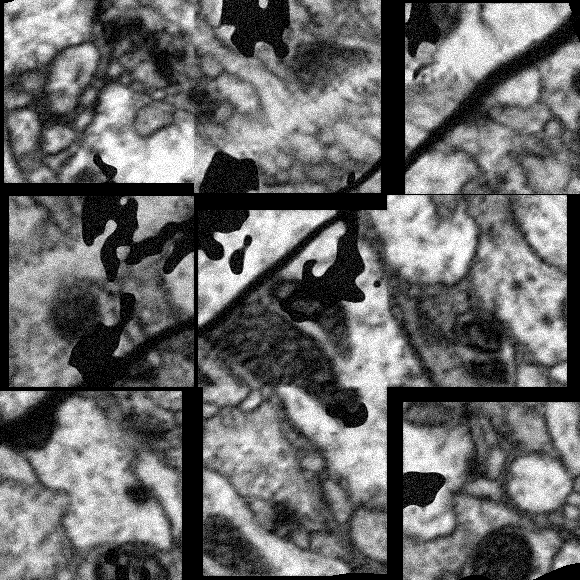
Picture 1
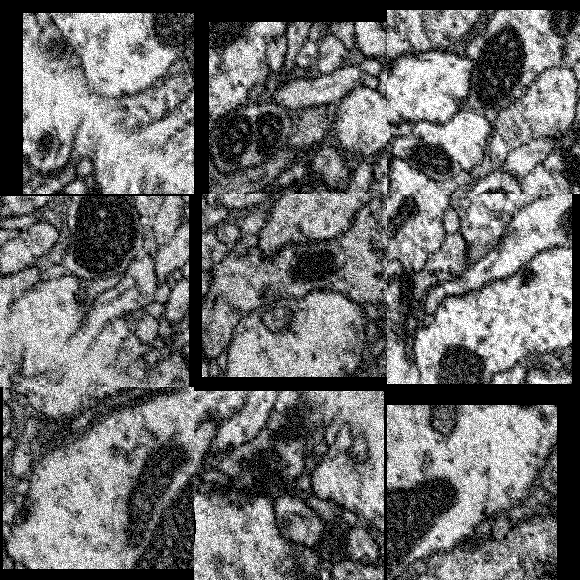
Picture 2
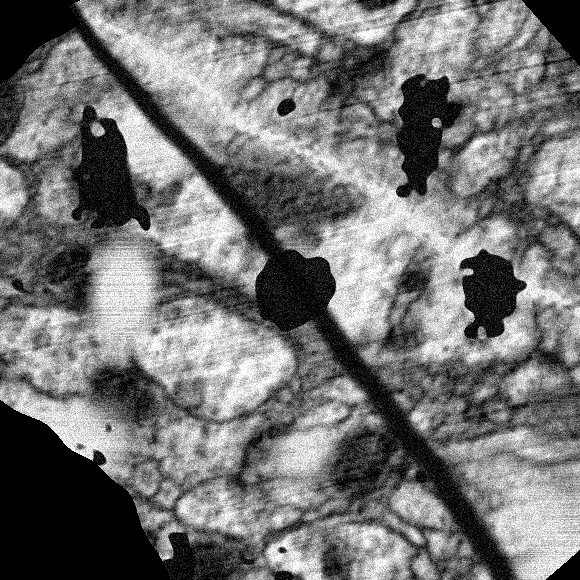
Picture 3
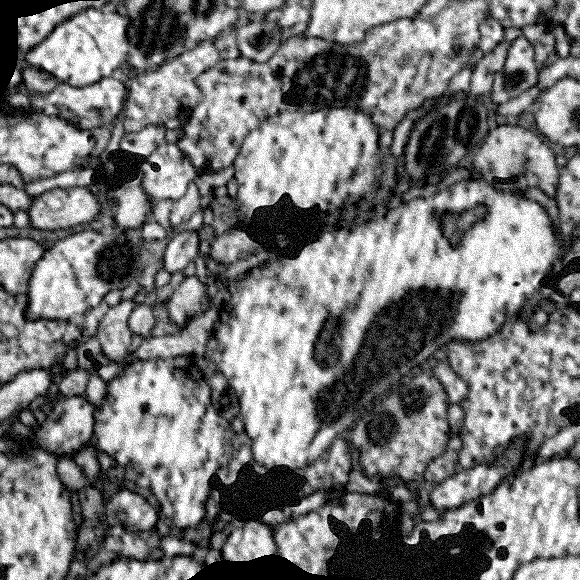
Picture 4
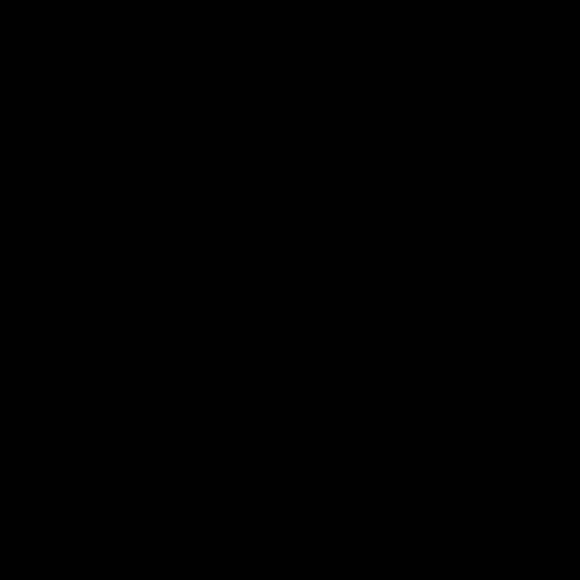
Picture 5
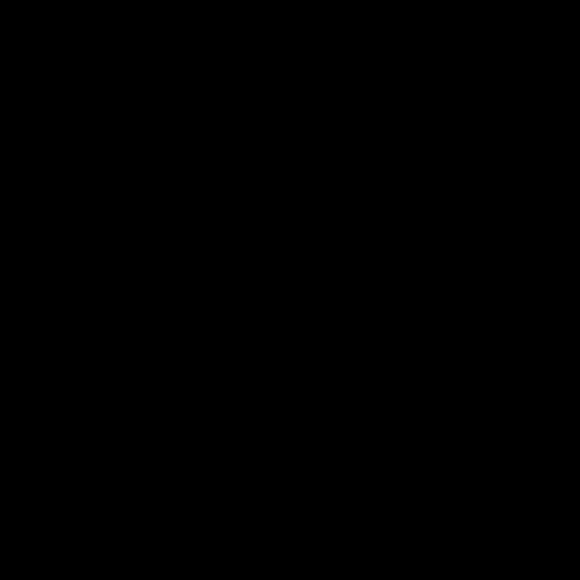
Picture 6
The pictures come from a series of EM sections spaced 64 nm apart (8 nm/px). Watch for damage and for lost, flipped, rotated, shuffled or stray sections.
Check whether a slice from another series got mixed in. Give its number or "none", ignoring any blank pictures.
none

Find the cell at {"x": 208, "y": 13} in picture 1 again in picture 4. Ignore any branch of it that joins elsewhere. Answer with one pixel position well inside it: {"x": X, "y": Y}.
{"x": 70, "y": 280}

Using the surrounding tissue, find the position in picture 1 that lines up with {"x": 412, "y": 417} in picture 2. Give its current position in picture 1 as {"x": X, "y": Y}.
{"x": 390, "y": 367}

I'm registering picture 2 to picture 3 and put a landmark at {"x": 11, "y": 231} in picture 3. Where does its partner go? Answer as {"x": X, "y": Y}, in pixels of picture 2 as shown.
{"x": 326, "y": 110}

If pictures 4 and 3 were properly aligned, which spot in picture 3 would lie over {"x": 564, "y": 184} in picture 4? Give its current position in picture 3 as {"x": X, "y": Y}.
{"x": 52, "y": 149}

